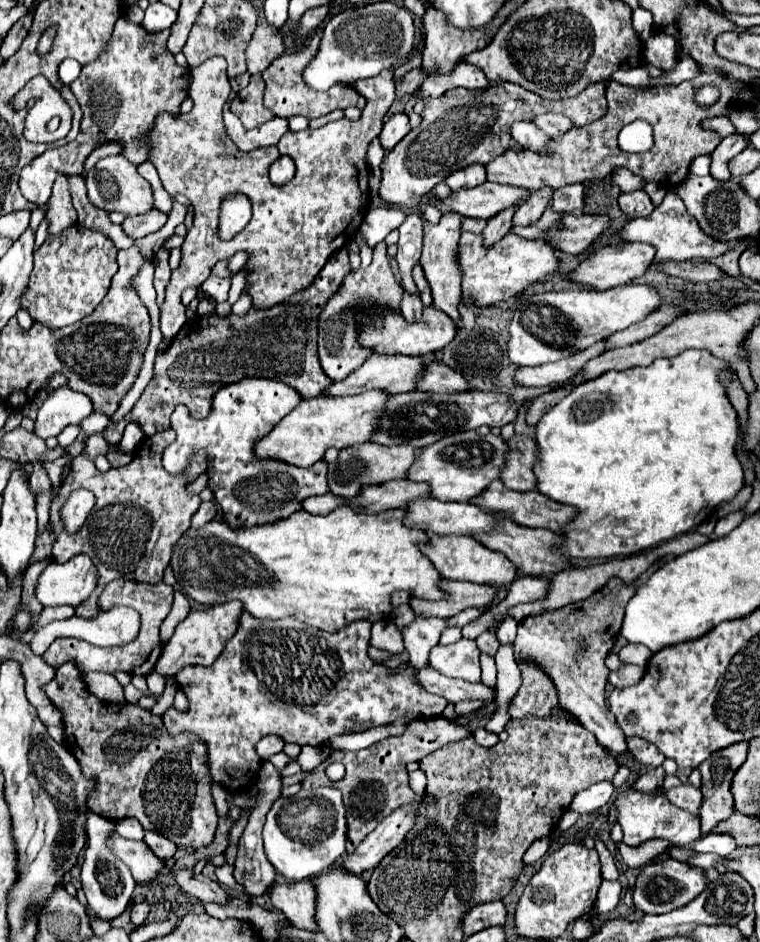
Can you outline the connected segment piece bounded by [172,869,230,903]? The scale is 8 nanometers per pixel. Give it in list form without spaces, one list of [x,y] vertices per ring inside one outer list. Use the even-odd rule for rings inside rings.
[[[178,869],[172,873],[174,883],[188,893],[190,897],[196,897],[200,901],[212,901],[212,903],[226,903],[228,901],[228,893],[224,887],[220,887],[216,881],[212,881],[210,877],[204,875],[196,875],[192,869]]]

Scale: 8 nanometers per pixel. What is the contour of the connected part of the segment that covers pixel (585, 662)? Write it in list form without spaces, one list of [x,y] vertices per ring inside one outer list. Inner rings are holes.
[[[656,563],[652,564],[638,581],[630,585],[624,585],[618,577],[612,577],[600,591],[592,593],[584,601],[564,605],[560,609],[544,609],[540,615],[522,619],[518,623],[516,641],[512,643],[516,661],[536,663],[552,679],[558,691],[560,707],[574,713],[578,721],[596,735],[598,743],[614,755],[624,755],[628,749],[622,729],[618,729],[614,715],[608,713],[606,707],[604,687],[608,683],[610,669],[604,661],[610,655],[614,639],[620,633],[626,603],[636,593],[636,587],[645,584],[658,568]]]

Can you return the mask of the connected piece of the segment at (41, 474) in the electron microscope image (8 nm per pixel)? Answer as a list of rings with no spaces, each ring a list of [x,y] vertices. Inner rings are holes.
[[[38,461],[38,463],[34,463],[34,473],[30,477],[30,491],[38,497],[38,493],[48,491],[48,489],[52,489],[52,483],[50,483],[46,471],[40,467],[40,461]]]

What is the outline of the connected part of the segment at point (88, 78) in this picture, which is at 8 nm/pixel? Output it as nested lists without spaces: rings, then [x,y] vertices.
[[[126,17],[116,21],[106,49],[98,59],[84,65],[80,77],[70,85],[70,91],[82,109],[78,137],[64,147],[44,151],[20,173],[18,185],[28,201],[44,205],[58,175],[80,175],[88,153],[110,141],[122,141],[122,155],[130,163],[140,165],[146,161],[146,149],[138,145],[138,133],[146,133],[154,117],[162,111],[180,113],[180,103],[188,97],[188,69],[178,67],[174,57],[166,53],[168,35],[170,29],[148,33],[142,25],[136,25]]]

